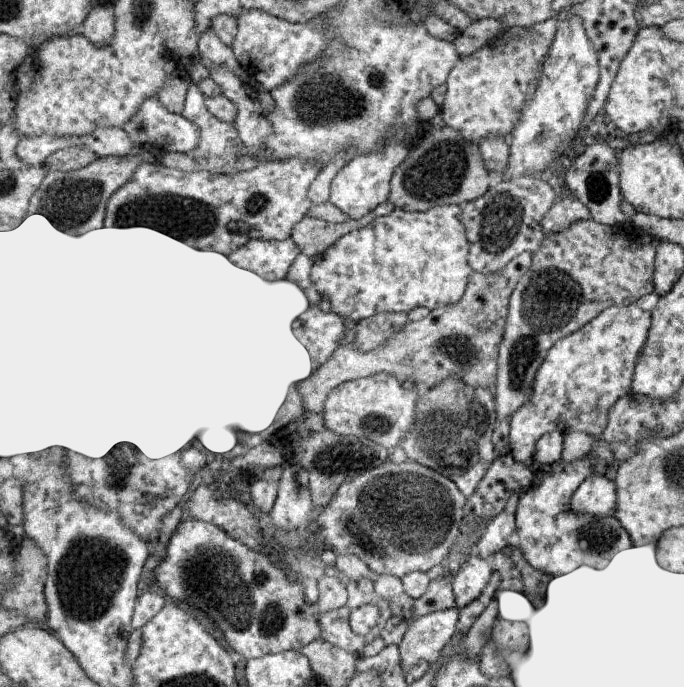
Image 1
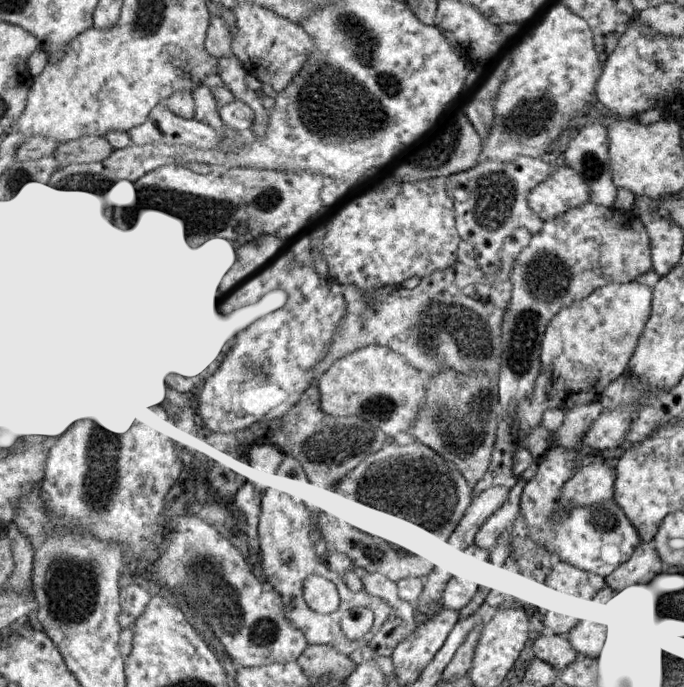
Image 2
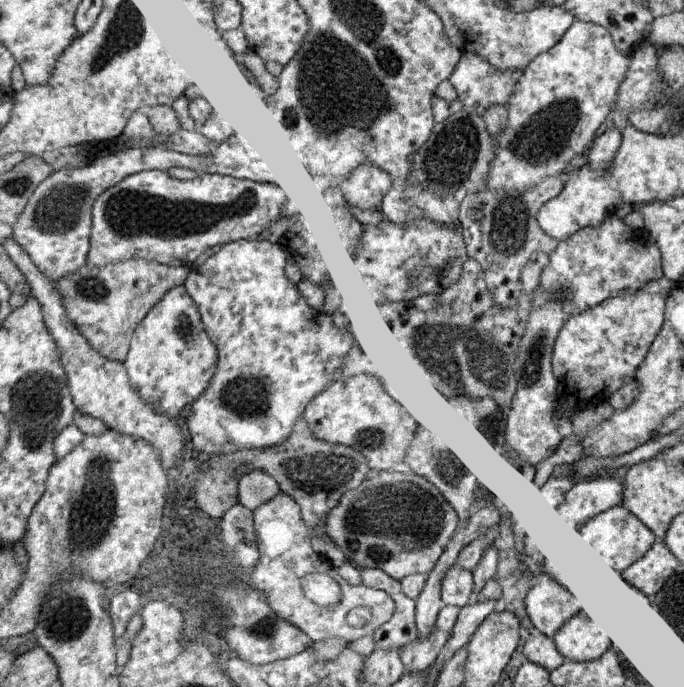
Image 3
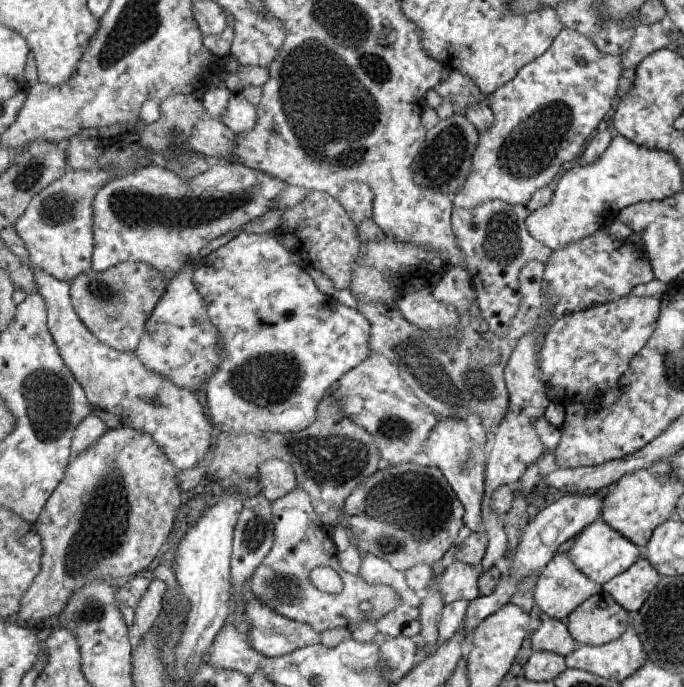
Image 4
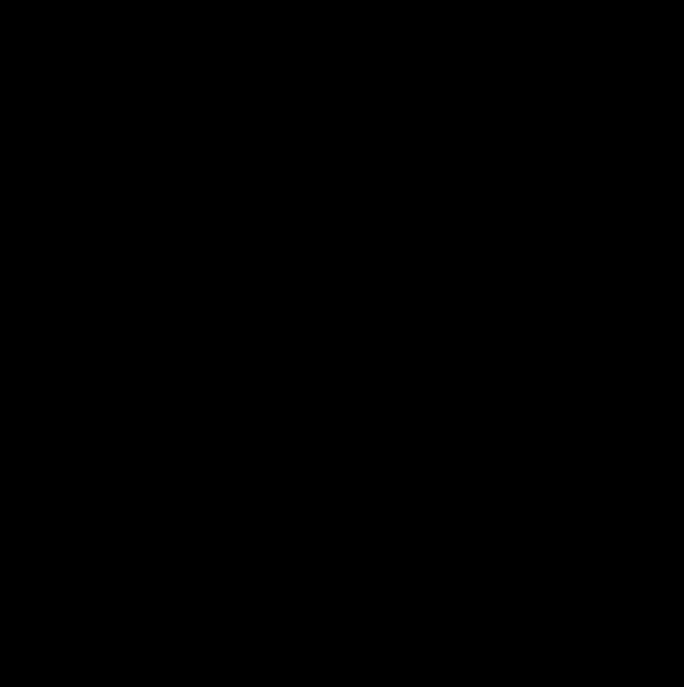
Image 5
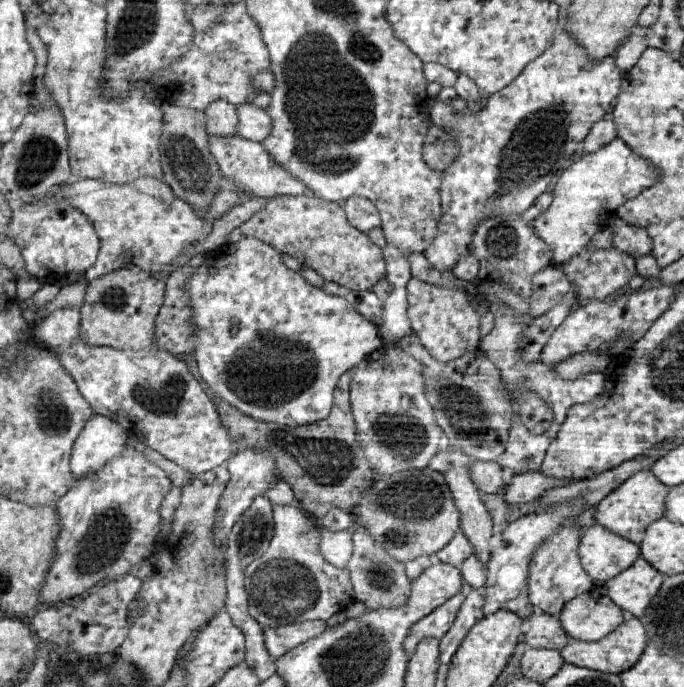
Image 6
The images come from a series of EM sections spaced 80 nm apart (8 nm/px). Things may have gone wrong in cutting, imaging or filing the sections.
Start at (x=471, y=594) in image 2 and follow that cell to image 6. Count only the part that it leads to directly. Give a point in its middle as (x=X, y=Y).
(x=355, y=674)

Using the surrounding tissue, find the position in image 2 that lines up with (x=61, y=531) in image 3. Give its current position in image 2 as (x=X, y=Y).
(x=64, y=514)

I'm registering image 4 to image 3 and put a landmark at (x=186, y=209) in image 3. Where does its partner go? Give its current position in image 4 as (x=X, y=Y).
(x=193, y=204)

